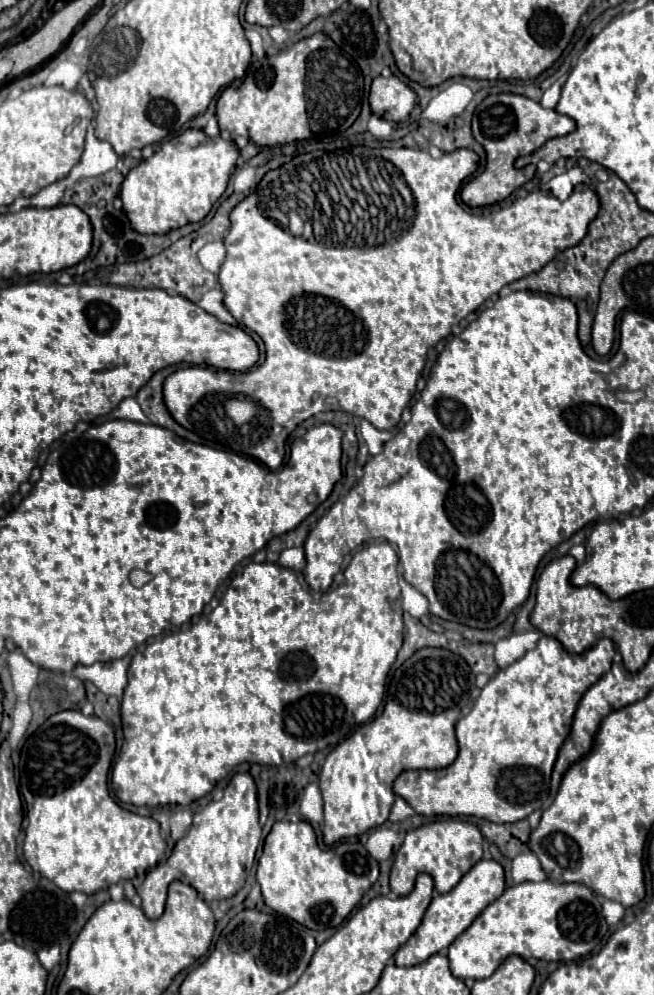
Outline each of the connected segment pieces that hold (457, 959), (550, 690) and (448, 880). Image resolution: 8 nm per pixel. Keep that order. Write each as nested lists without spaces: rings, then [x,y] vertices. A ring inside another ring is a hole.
[[[541,881],[541,883],[519,883],[495,899],[449,947],[449,967],[451,973],[459,979],[485,979],[491,977],[495,967],[509,955],[519,955],[523,959],[543,959],[543,961],[573,961],[577,957],[589,955],[595,945],[599,943],[599,931],[605,925],[601,915],[601,903],[595,897],[591,889],[579,883],[553,883],[553,881]]]
[[[543,635],[535,649],[527,651],[509,667],[499,669],[481,689],[469,715],[457,721],[457,759],[445,769],[403,771],[393,783],[395,795],[401,795],[419,815],[473,815],[493,823],[515,823],[525,819],[541,807],[541,797],[549,791],[553,763],[563,739],[567,739],[579,699],[601,675],[611,669],[613,655],[615,645],[611,639],[599,639],[583,655],[569,655],[557,639]]]
[[[453,819],[421,825],[407,833],[401,849],[395,855],[391,867],[391,891],[393,895],[409,895],[413,891],[415,875],[427,873],[433,877],[435,889],[439,893],[447,893],[481,859],[481,855],[483,855],[483,835],[475,825]]]

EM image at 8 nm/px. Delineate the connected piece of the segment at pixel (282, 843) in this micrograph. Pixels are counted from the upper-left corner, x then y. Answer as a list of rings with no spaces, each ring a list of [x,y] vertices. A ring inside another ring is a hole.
[[[277,821],[264,841],[263,855],[257,865],[256,880],[261,885],[261,893],[265,903],[297,923],[303,923],[309,929],[327,929],[327,927],[339,927],[345,917],[353,911],[353,907],[361,901],[363,893],[377,881],[379,877],[379,865],[369,855],[369,851],[351,841],[343,841],[331,849],[321,849],[315,839],[315,831],[307,821],[291,823],[291,821]]]

